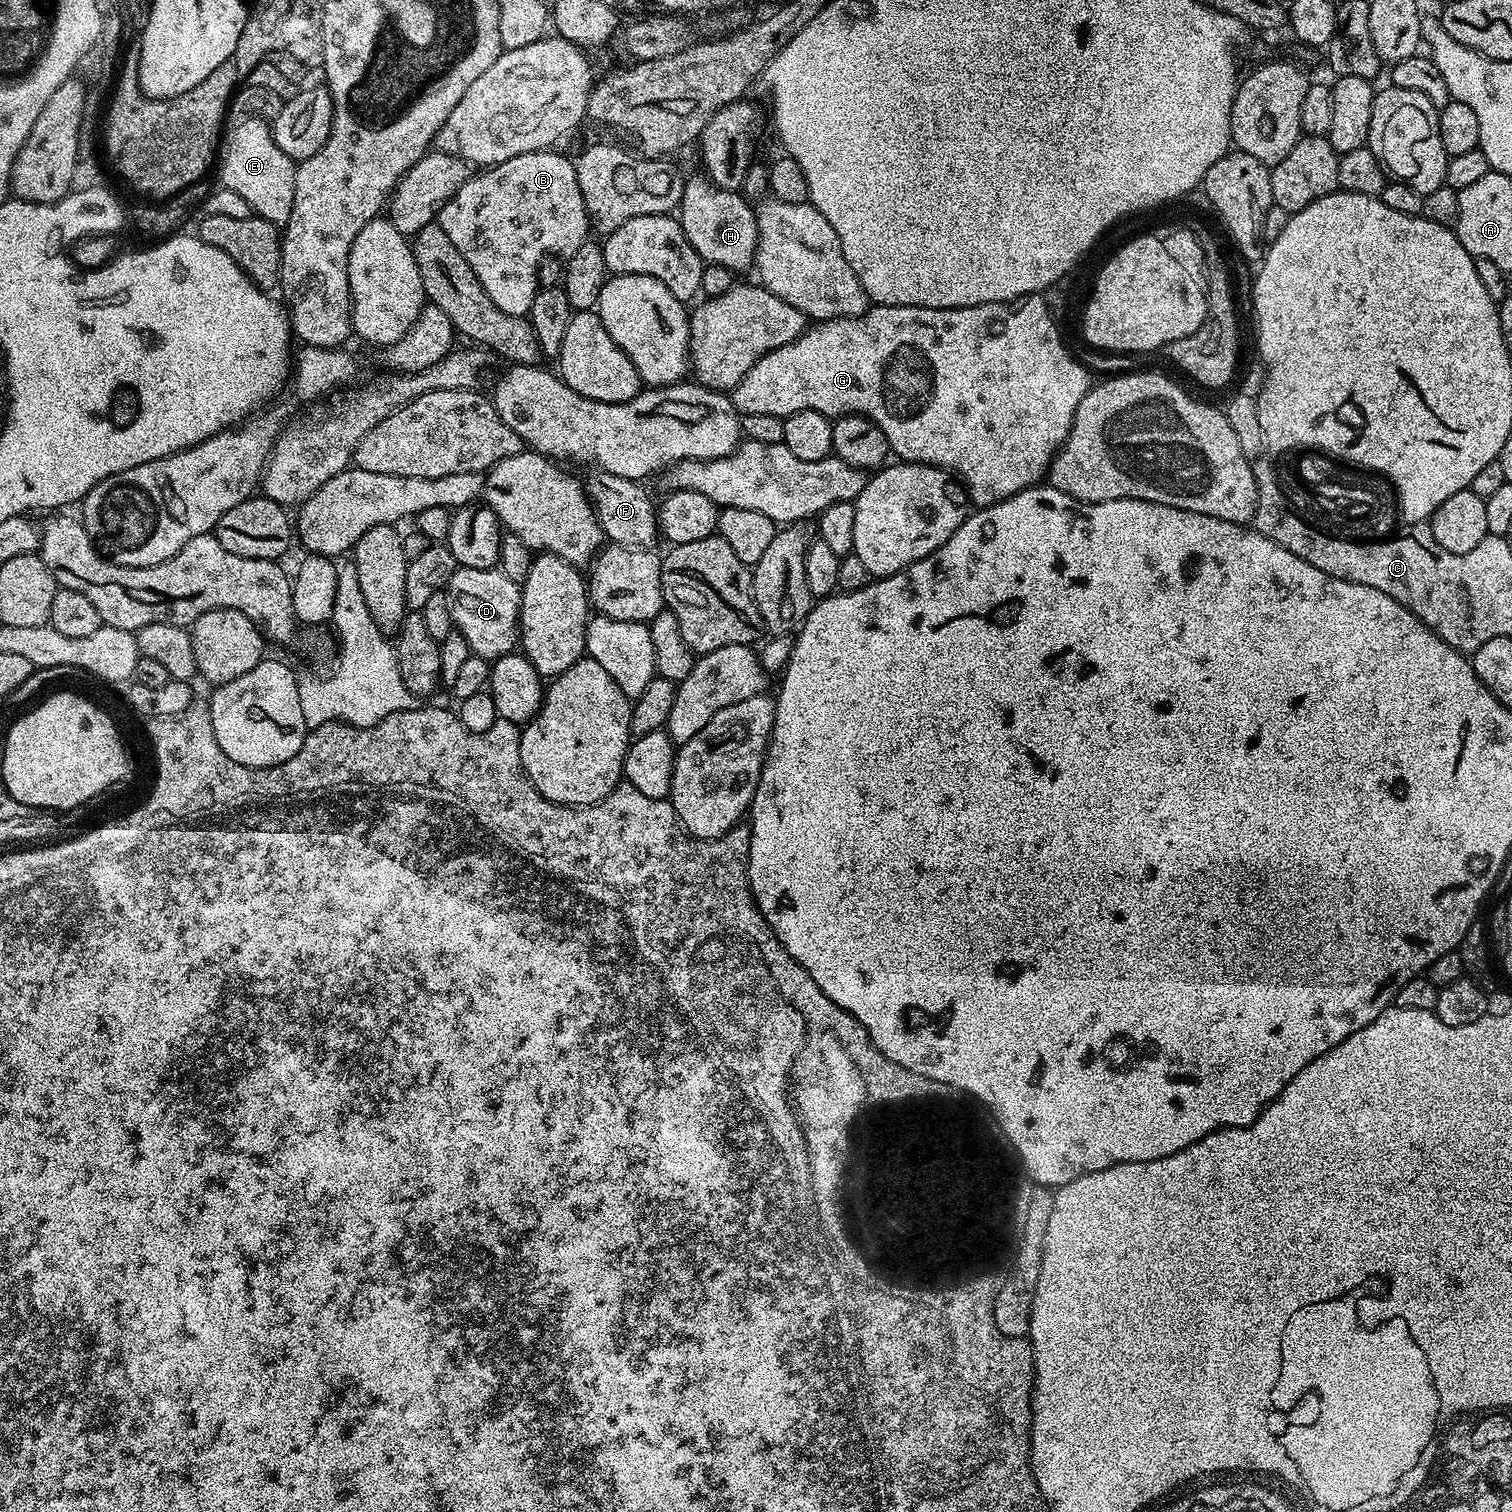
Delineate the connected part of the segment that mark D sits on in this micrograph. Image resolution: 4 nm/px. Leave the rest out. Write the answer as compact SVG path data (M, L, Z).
M457 567L446 589L450 614L455 631L466 638L475 655L491 662L515 653L518 648L520 627L520 589L506 574L496 568L474 570Z

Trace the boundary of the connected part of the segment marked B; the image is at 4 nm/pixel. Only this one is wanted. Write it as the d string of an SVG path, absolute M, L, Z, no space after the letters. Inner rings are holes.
M545 150L518 154L518 158L510 158L506 162L485 167L477 172L480 172L477 176L476 173L469 175L468 181L442 206L438 223L442 226L442 230L446 230L446 238L450 238L450 242L454 242L454 246L458 246L458 254L462 254L462 258L466 258L466 262L470 262L478 282L482 282L482 290L486 290L486 294L490 294L490 302L494 302L494 306L498 306L498 310L506 310L506 314L528 316L532 311L532 303L536 293L542 284L540 281L540 263L547 256L566 258L570 254L574 254L574 250L578 250L578 246L582 246L590 236L588 211L582 202L582 190L578 190L575 163L571 159L567 160L566 157L559 156L556 150Z

